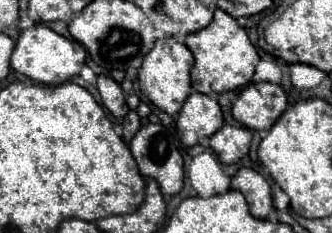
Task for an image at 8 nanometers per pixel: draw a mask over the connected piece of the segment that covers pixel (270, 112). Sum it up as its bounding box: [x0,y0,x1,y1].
[233,83,287,129]

